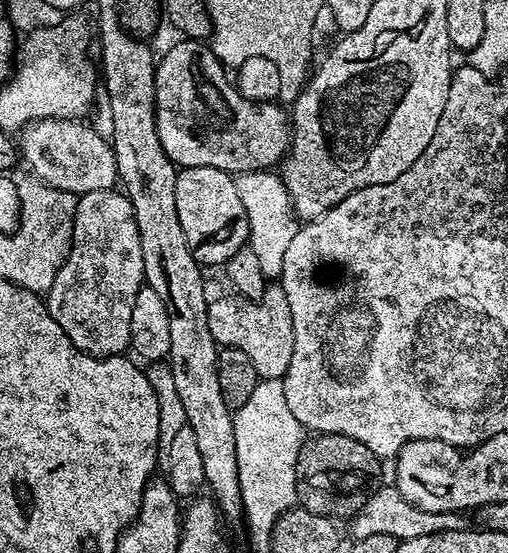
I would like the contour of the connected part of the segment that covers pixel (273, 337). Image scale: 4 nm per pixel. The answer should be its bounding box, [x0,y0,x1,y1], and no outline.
[207,283,295,379]

